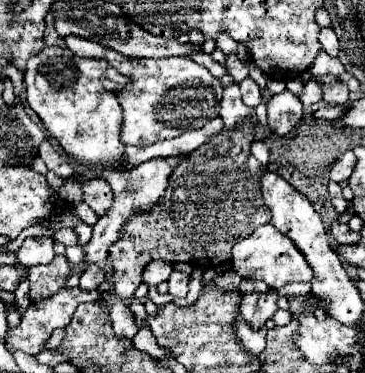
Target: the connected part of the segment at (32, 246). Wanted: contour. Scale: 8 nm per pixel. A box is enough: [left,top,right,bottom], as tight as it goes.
[17,236,53,268]

